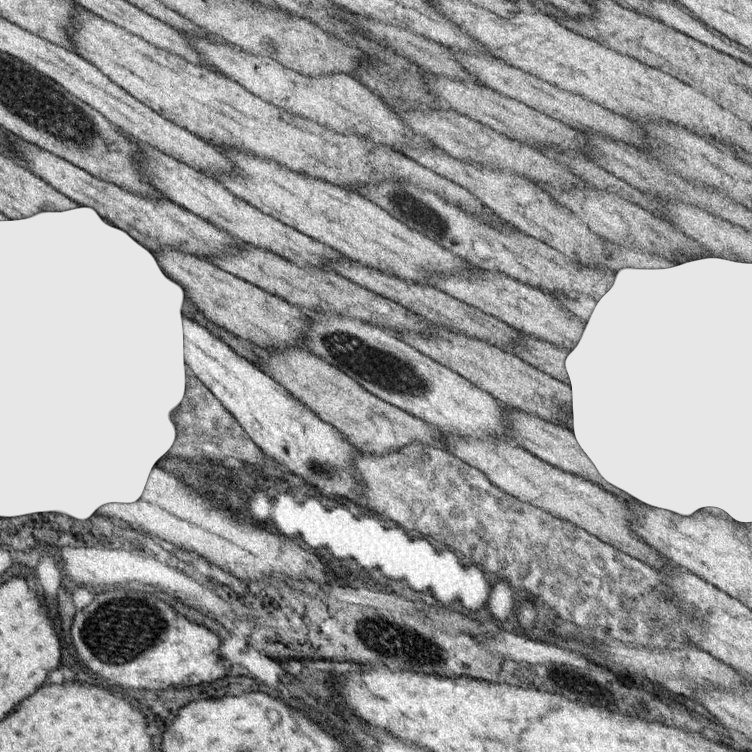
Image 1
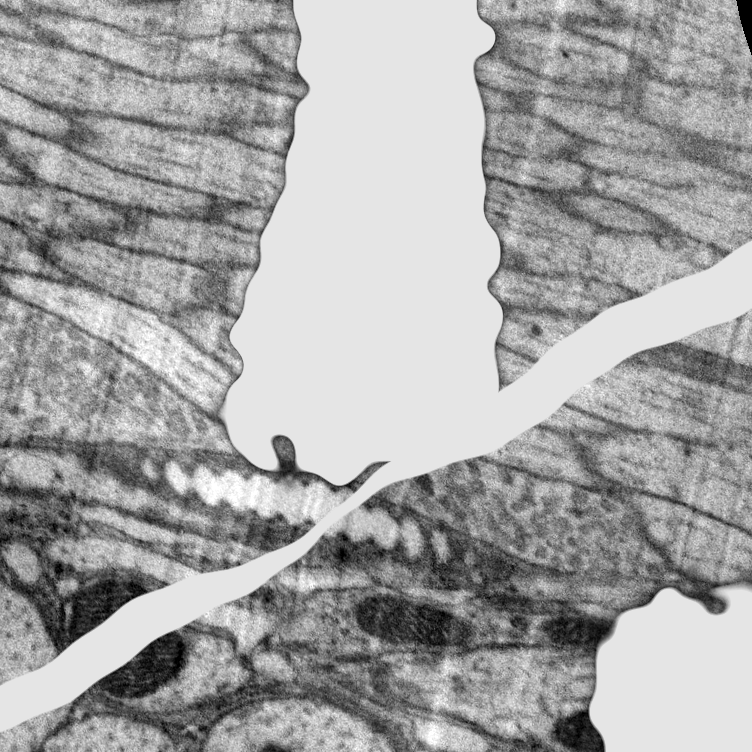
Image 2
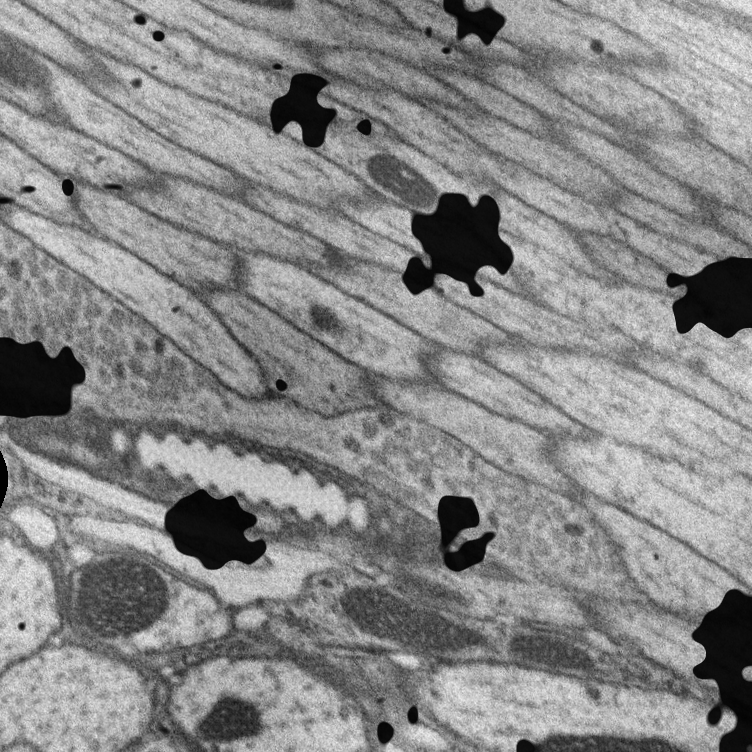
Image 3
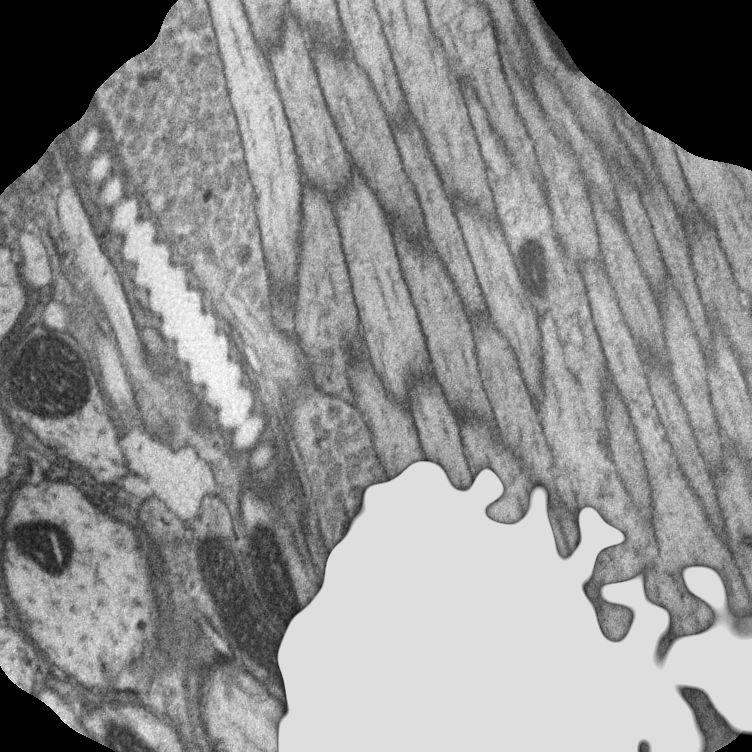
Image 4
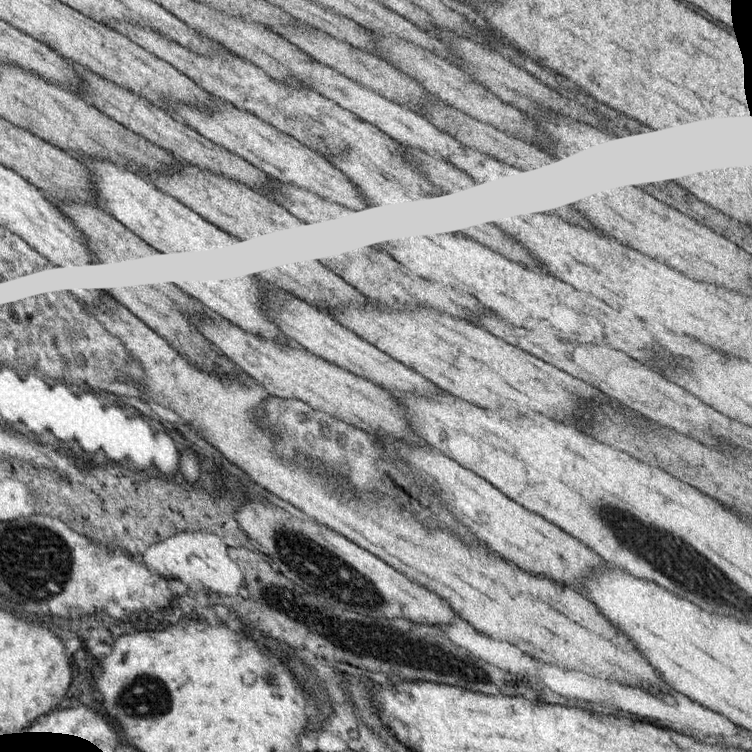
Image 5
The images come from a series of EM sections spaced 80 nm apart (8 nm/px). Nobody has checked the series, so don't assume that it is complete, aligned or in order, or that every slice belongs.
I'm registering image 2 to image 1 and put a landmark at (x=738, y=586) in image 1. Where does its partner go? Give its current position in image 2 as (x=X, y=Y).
(x=733, y=511)

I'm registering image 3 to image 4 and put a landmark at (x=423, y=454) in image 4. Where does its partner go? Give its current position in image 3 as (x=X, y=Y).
(x=446, y=389)

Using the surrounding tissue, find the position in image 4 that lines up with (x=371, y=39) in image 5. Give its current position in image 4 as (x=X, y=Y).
(x=639, y=222)

